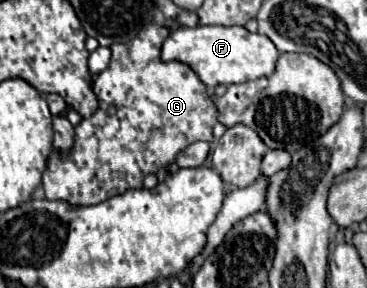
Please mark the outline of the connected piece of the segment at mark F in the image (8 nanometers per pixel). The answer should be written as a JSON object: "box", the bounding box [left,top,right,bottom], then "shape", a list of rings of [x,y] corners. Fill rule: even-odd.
{"box":[162,26,280,88],"shape":[[[182,26],[178,30],[172,30],[162,46],[164,62],[178,60],[192,66],[192,70],[208,88],[270,76],[276,70],[278,58],[280,52],[268,36],[250,34],[244,26]]]}

